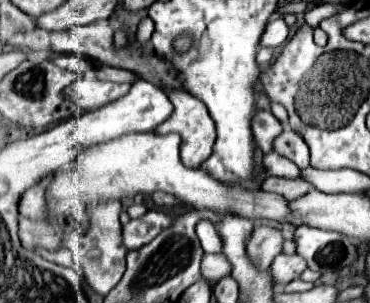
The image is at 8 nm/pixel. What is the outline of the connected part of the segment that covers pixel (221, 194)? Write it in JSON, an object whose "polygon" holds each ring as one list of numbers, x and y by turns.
{"polygon":[[127,133,119,139,85,149,71,171,55,175,49,187,49,211,55,215,71,217,75,225,85,225,87,207,103,203,103,199,123,199,137,193,149,195,153,191,165,191,177,195,185,203,191,203,195,209,209,207,213,211,229,211,235,215,249,217,253,221,291,221,293,211,289,209,287,199,279,197,277,193,229,187,211,179,201,169,189,169,179,159,179,145,181,137,177,133]]}

